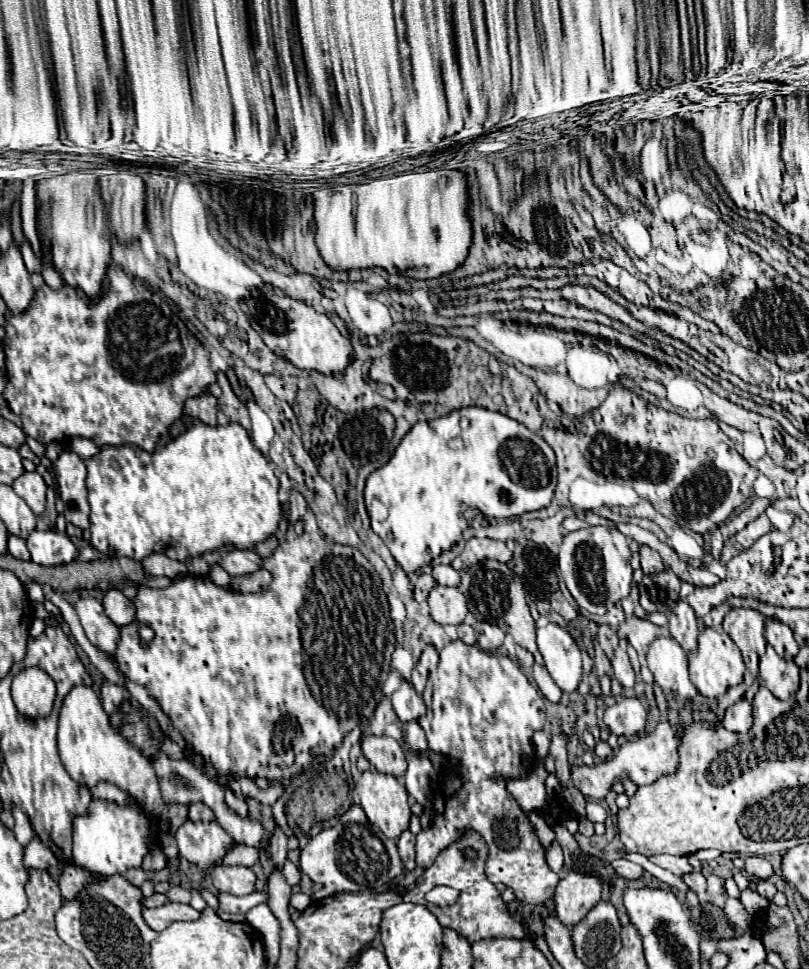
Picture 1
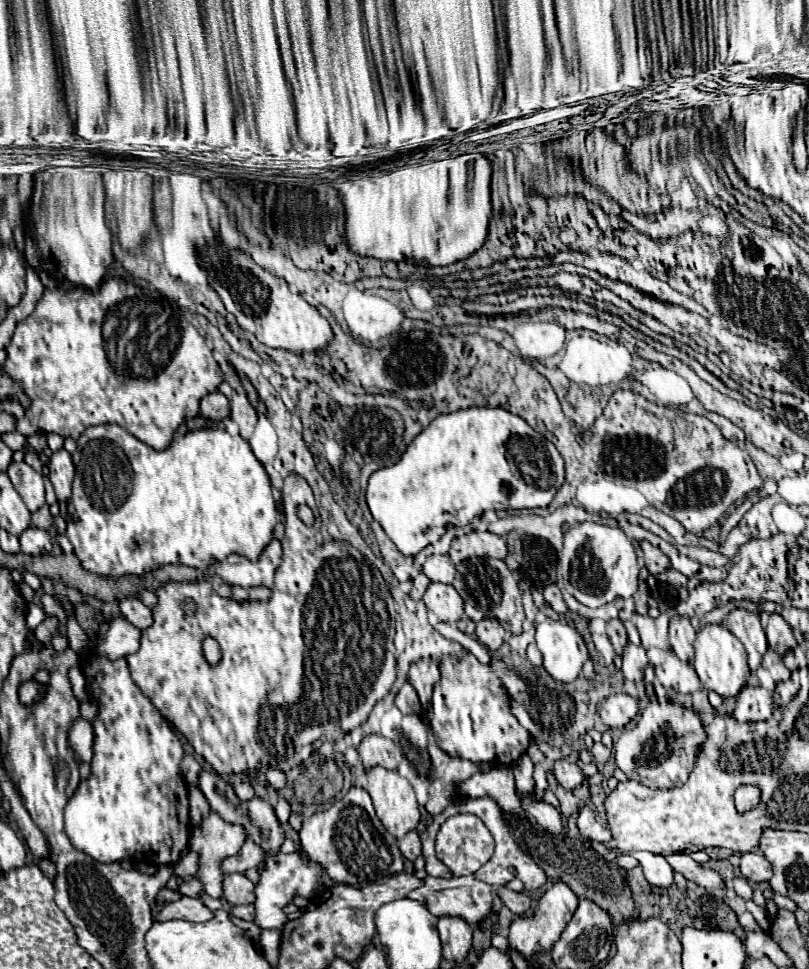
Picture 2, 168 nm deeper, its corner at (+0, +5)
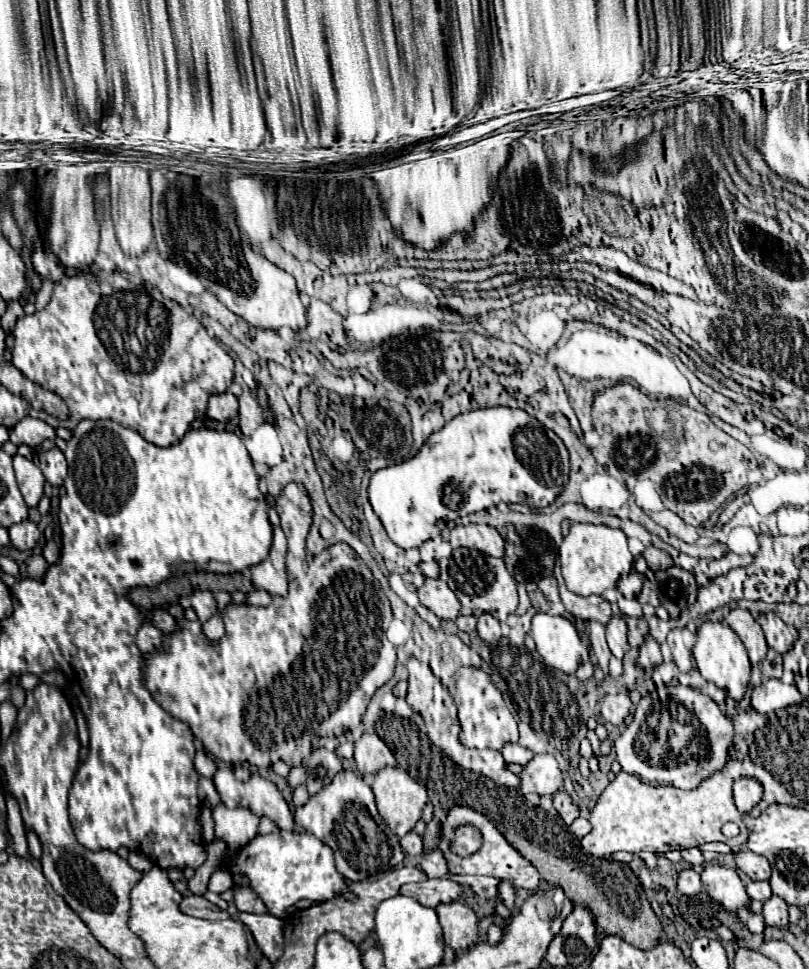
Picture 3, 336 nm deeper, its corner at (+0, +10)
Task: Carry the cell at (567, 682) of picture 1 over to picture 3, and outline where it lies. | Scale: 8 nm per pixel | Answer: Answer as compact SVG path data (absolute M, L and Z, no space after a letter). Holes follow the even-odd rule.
M536 613L532 617L532 631L530 633L536 641L536 651L542 655L544 663L554 667L554 669L560 669L560 671L572 675L572 673L576 673L580 663L588 661L588 647L580 641L576 627L564 617L552 617L548 613Z

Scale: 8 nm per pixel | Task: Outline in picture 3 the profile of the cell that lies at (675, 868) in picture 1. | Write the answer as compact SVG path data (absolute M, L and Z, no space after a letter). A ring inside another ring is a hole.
M708 865L702 871L702 885L704 891L730 913L736 913L740 907L750 907L746 885L734 869Z

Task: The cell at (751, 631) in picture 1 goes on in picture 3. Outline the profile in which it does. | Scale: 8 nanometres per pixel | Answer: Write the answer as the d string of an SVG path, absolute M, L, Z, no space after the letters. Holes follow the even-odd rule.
M732 609L726 615L726 623L730 625L730 629L740 637L740 641L744 643L750 663L754 667L758 667L764 659L764 653L768 651L764 633L760 623L746 611L746 609Z

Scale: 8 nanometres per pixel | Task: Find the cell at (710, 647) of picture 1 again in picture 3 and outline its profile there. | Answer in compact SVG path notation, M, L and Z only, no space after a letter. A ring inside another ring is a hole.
M704 621L702 627L698 629L694 659L696 659L698 671L702 673L702 677L706 681L716 683L734 701L740 701L744 697L748 683L750 683L751 663L748 661L748 655L746 655L746 649L744 649L740 637L736 637L736 633L732 633L732 629L728 629L728 625Z

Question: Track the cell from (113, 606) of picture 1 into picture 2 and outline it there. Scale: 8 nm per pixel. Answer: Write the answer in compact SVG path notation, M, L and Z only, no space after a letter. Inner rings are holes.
M128 596L128 598L120 600L118 604L120 604L120 612L122 612L122 616L124 616L130 624L134 624L136 628L144 630L144 628L148 628L148 626L152 624L150 608L144 606L136 596Z

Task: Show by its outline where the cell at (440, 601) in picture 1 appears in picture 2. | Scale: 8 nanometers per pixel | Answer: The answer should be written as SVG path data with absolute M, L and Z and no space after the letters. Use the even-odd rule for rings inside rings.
M432 582L424 594L424 604L440 622L458 622L464 616L464 600L450 584Z

